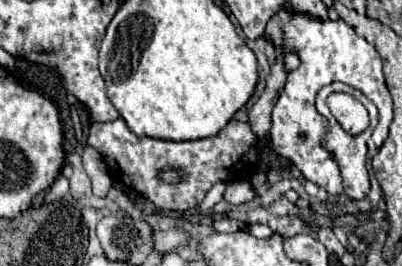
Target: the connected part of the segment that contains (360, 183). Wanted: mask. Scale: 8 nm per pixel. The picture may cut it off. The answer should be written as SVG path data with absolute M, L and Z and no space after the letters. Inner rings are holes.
M332 82L332 84L324 86L324 88L318 92L318 96L316 96L316 110L318 110L318 112L328 120L328 124L330 124L330 128L328 128L328 132L326 132L326 136L324 136L324 144L322 144L322 146L326 146L326 150L330 150L330 154L332 154L334 160L338 162L346 196L348 196L350 200L362 200L362 198L366 198L366 194L368 194L368 190L370 190L370 176L368 176L368 170L366 170L366 152L368 152L366 142L368 142L368 138L370 138L370 134L372 134L370 128L374 128L376 122L378 122L378 110L376 110L376 106L374 106L360 90L350 88L350 86L342 84L342 82ZM334 92L346 92L346 94L354 96L356 100L360 100L360 102L366 106L366 110L368 110L368 114L370 114L370 126L368 126L366 132L362 132L362 134L358 134L358 136L350 136L350 134L346 134L346 132L340 128L340 124L334 120L334 116L330 114L328 104L326 104L328 96L334 94Z

